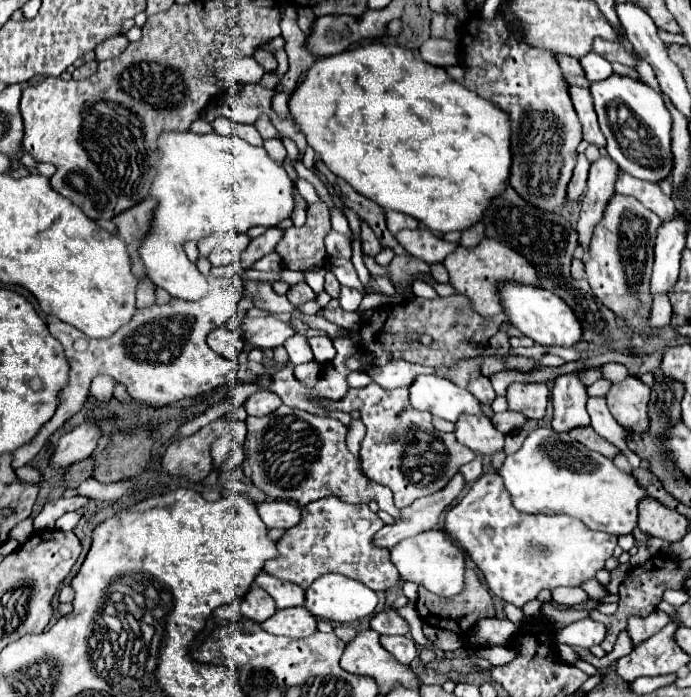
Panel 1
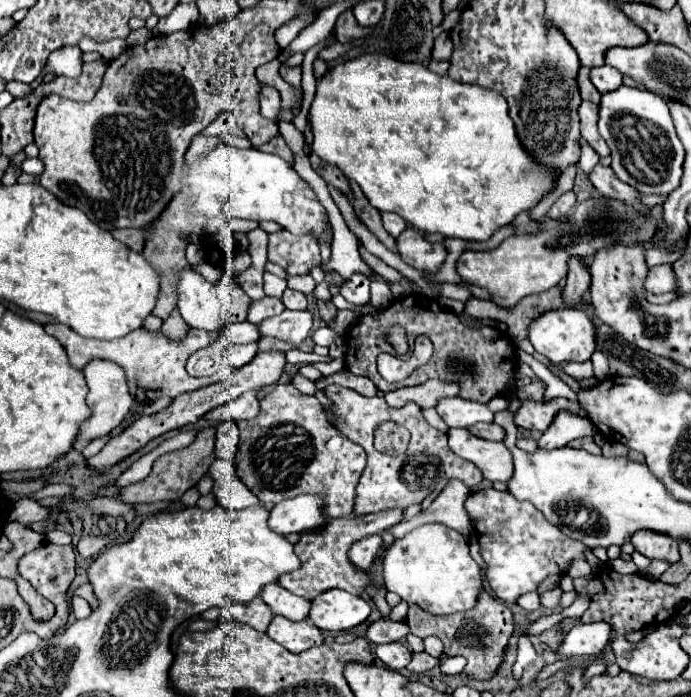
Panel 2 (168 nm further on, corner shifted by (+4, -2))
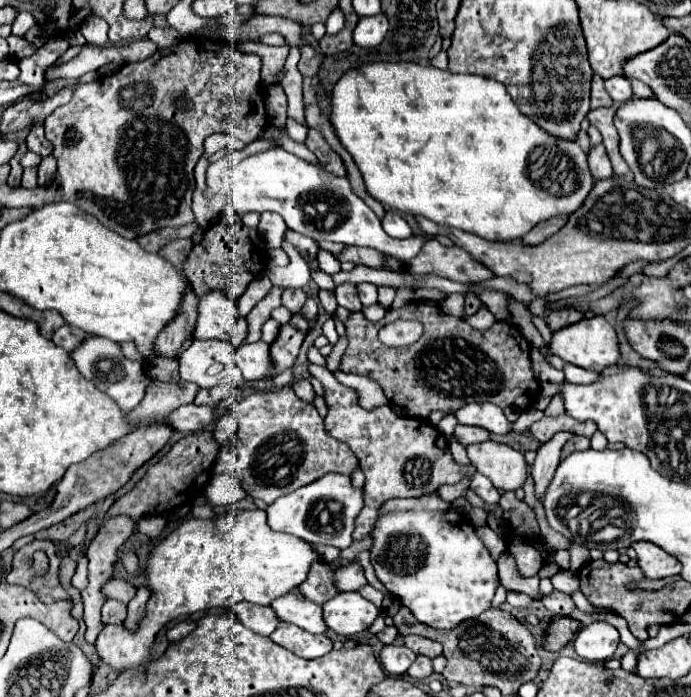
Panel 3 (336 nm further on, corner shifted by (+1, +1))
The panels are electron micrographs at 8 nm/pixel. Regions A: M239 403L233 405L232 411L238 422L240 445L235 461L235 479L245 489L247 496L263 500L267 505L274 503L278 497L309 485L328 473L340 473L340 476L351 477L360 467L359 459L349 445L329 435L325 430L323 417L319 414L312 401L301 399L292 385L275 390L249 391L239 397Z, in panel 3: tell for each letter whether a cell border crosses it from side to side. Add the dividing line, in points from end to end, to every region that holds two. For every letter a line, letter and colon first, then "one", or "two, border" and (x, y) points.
A: one

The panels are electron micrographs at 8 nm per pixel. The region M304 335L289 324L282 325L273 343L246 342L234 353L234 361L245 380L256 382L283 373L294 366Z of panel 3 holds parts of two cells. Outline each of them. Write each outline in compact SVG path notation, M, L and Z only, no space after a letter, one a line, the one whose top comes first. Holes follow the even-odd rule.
M289 324L282 325L273 343L270 343L272 376L294 366L304 335Z
M263 340L243 343L235 351L234 361L249 382L272 377L270 344Z

